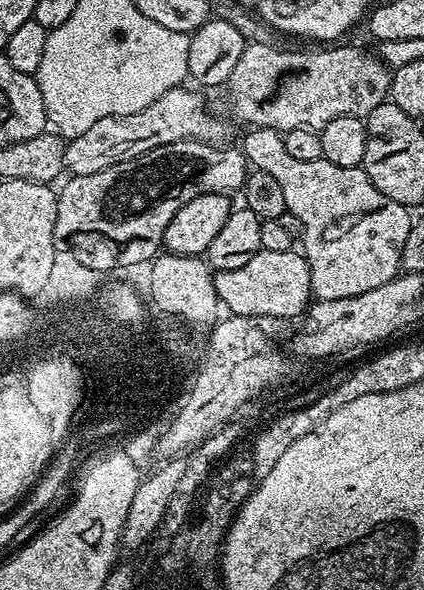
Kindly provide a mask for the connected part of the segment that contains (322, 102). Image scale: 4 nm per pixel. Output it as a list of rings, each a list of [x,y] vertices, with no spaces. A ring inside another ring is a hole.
[[[249,41],[242,52],[242,60],[238,60],[238,68],[234,68],[226,83],[231,117],[237,123],[245,122],[248,128],[261,126],[281,132],[294,128],[310,128],[318,132],[330,124],[330,120],[338,120],[338,116],[367,119],[368,114],[378,108],[378,104],[389,101],[392,70],[375,53],[367,54],[356,46],[340,45],[344,44],[316,49],[320,51],[279,50],[276,46],[263,46],[260,42]]]

